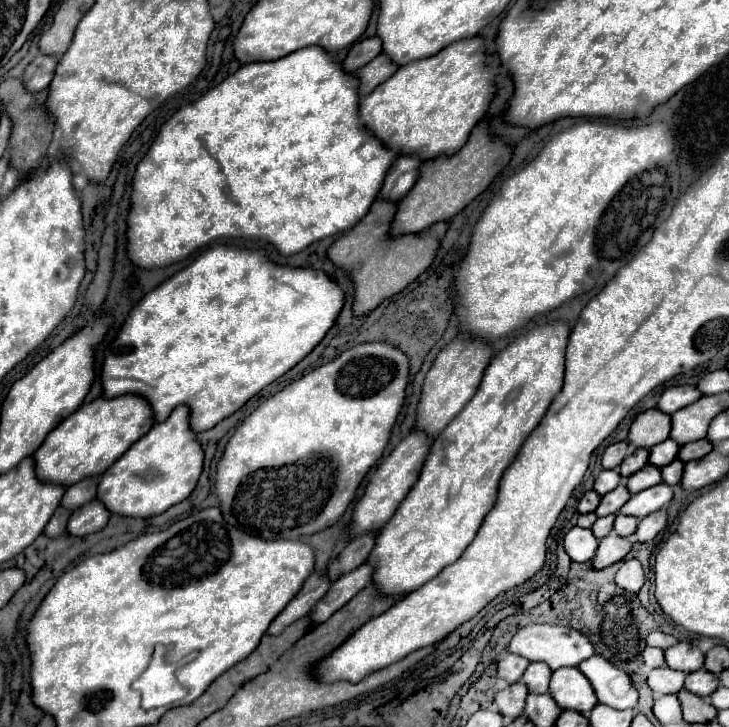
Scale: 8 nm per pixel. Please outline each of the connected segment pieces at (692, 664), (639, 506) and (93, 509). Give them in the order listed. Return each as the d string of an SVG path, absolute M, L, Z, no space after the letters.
M678 642L678 644L670 646L664 652L664 658L670 668L682 670L686 674L704 666L704 654L698 650L698 646L690 644L690 642Z
M658 484L652 486L648 490L642 490L640 494L634 494L624 506L622 506L622 514L628 516L636 516L636 518L644 518L652 512L658 512L660 508L666 508L668 502L672 500L672 488L668 484Z
M92 500L92 502L84 504L82 508L78 508L76 512L72 512L66 532L70 536L78 536L78 538L94 534L106 526L108 518L110 518L110 512L104 508L104 504L98 500Z

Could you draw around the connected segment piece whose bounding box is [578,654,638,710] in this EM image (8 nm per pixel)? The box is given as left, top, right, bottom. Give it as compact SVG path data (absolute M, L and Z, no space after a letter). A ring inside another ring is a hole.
M594 654L592 658L584 660L578 670L590 680L600 704L612 706L616 710L636 708L638 692L632 686L628 674L610 664L600 654Z

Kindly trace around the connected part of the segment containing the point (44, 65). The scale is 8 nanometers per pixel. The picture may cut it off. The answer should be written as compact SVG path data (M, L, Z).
M46 54L36 56L24 72L24 86L30 92L40 92L42 88L48 88L54 76L56 64L58 64L58 56L46 56Z

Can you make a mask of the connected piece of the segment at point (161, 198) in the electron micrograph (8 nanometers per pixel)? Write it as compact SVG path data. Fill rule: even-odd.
M308 46L298 52L292 52L284 58L270 60L270 62L252 62L244 64L236 74L228 76L222 84L208 90L198 100L182 106L170 120L166 120L152 142L150 150L144 154L144 158L138 162L134 178L132 178L132 194L130 194L130 212L128 212L128 230L126 230L126 252L132 264L138 268L164 268L172 262L180 262L188 258L192 252L208 246L214 240L220 238L260 238L268 240L280 254L290 256L306 246L310 246L316 240L322 240L326 236L350 230L366 212L370 210L372 202L376 200L382 180L386 176L386 168L396 160L396 150L386 150L376 136L370 134L370 130L364 128L364 124L358 118L358 88L354 88L354 74L342 72L342 66L326 54L320 46Z

